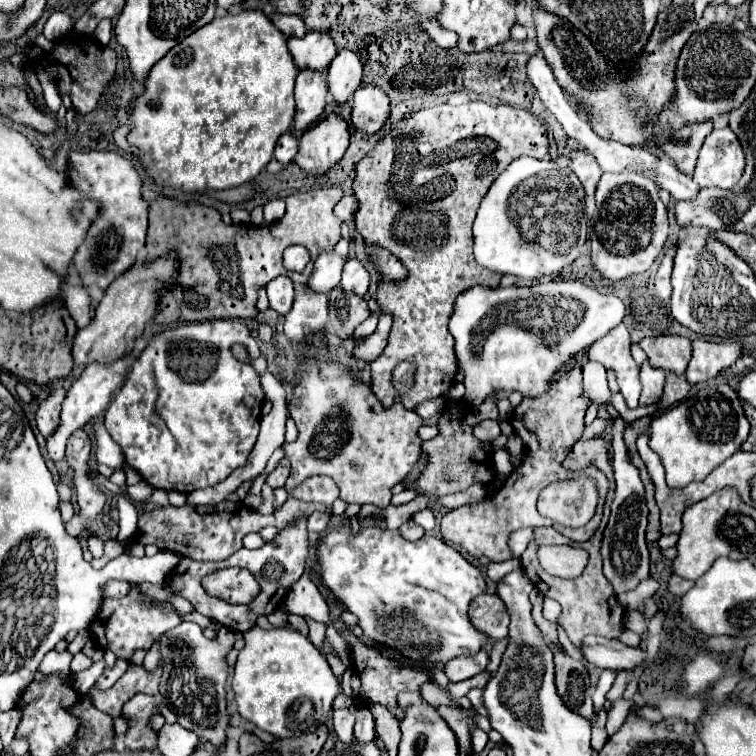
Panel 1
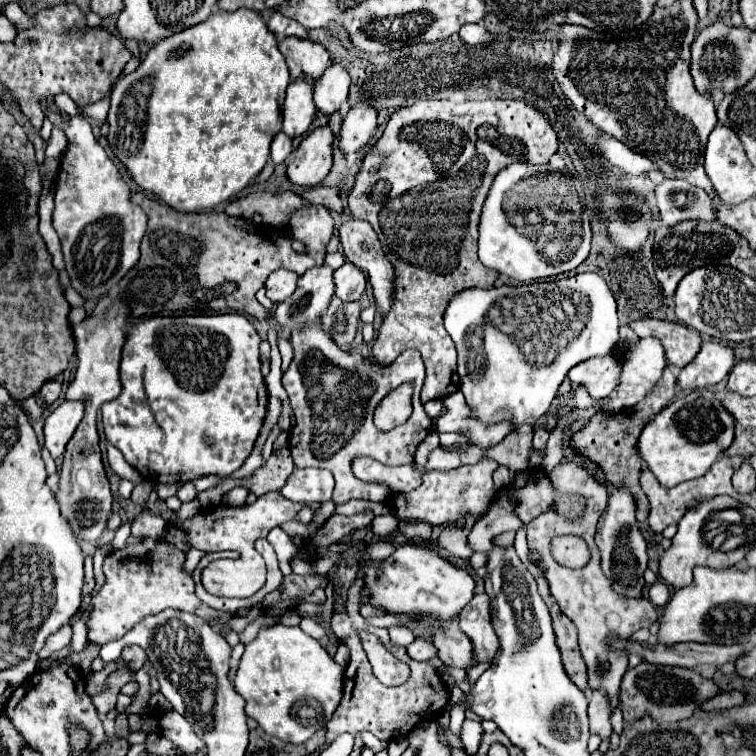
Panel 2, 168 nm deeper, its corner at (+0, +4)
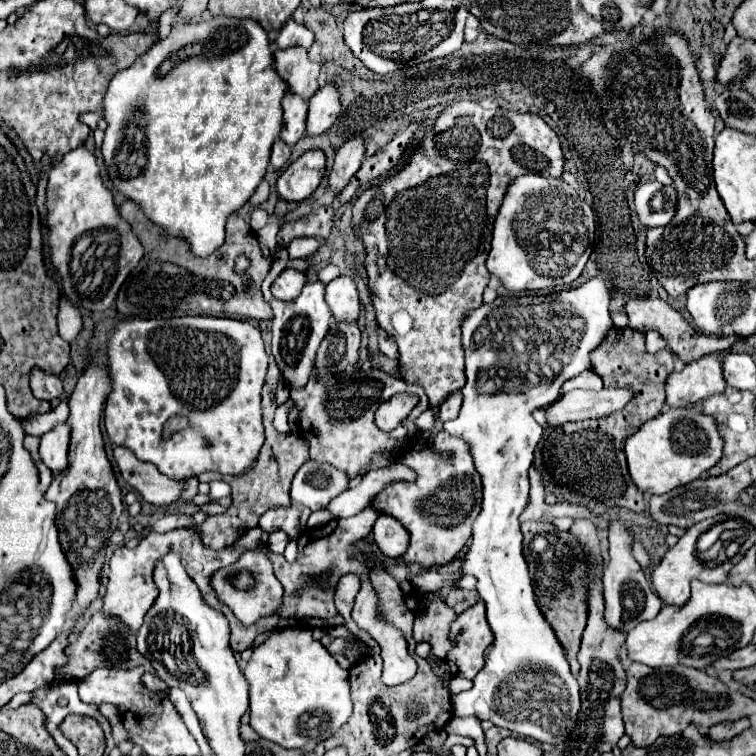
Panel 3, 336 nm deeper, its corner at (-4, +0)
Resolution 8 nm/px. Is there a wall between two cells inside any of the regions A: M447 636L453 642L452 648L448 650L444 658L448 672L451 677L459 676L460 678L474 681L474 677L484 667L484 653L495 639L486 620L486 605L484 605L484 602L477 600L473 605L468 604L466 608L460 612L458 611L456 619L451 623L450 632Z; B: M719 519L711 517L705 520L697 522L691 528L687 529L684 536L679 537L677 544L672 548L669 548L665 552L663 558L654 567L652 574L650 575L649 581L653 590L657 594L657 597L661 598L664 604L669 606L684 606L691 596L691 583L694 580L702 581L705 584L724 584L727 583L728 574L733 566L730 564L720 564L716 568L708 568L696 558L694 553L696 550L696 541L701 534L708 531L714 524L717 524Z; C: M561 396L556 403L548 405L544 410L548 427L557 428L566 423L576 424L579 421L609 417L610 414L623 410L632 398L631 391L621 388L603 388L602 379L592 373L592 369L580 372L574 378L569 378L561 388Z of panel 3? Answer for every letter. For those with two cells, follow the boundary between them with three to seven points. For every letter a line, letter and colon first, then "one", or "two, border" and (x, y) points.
A: one
B: one
C: two, border (603, 389), (587, 390), (576, 388), (562, 392)

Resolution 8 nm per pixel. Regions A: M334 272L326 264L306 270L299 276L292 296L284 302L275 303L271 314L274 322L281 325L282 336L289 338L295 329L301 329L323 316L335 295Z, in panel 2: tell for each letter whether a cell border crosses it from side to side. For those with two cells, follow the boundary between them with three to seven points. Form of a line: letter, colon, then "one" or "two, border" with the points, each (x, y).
A: one

